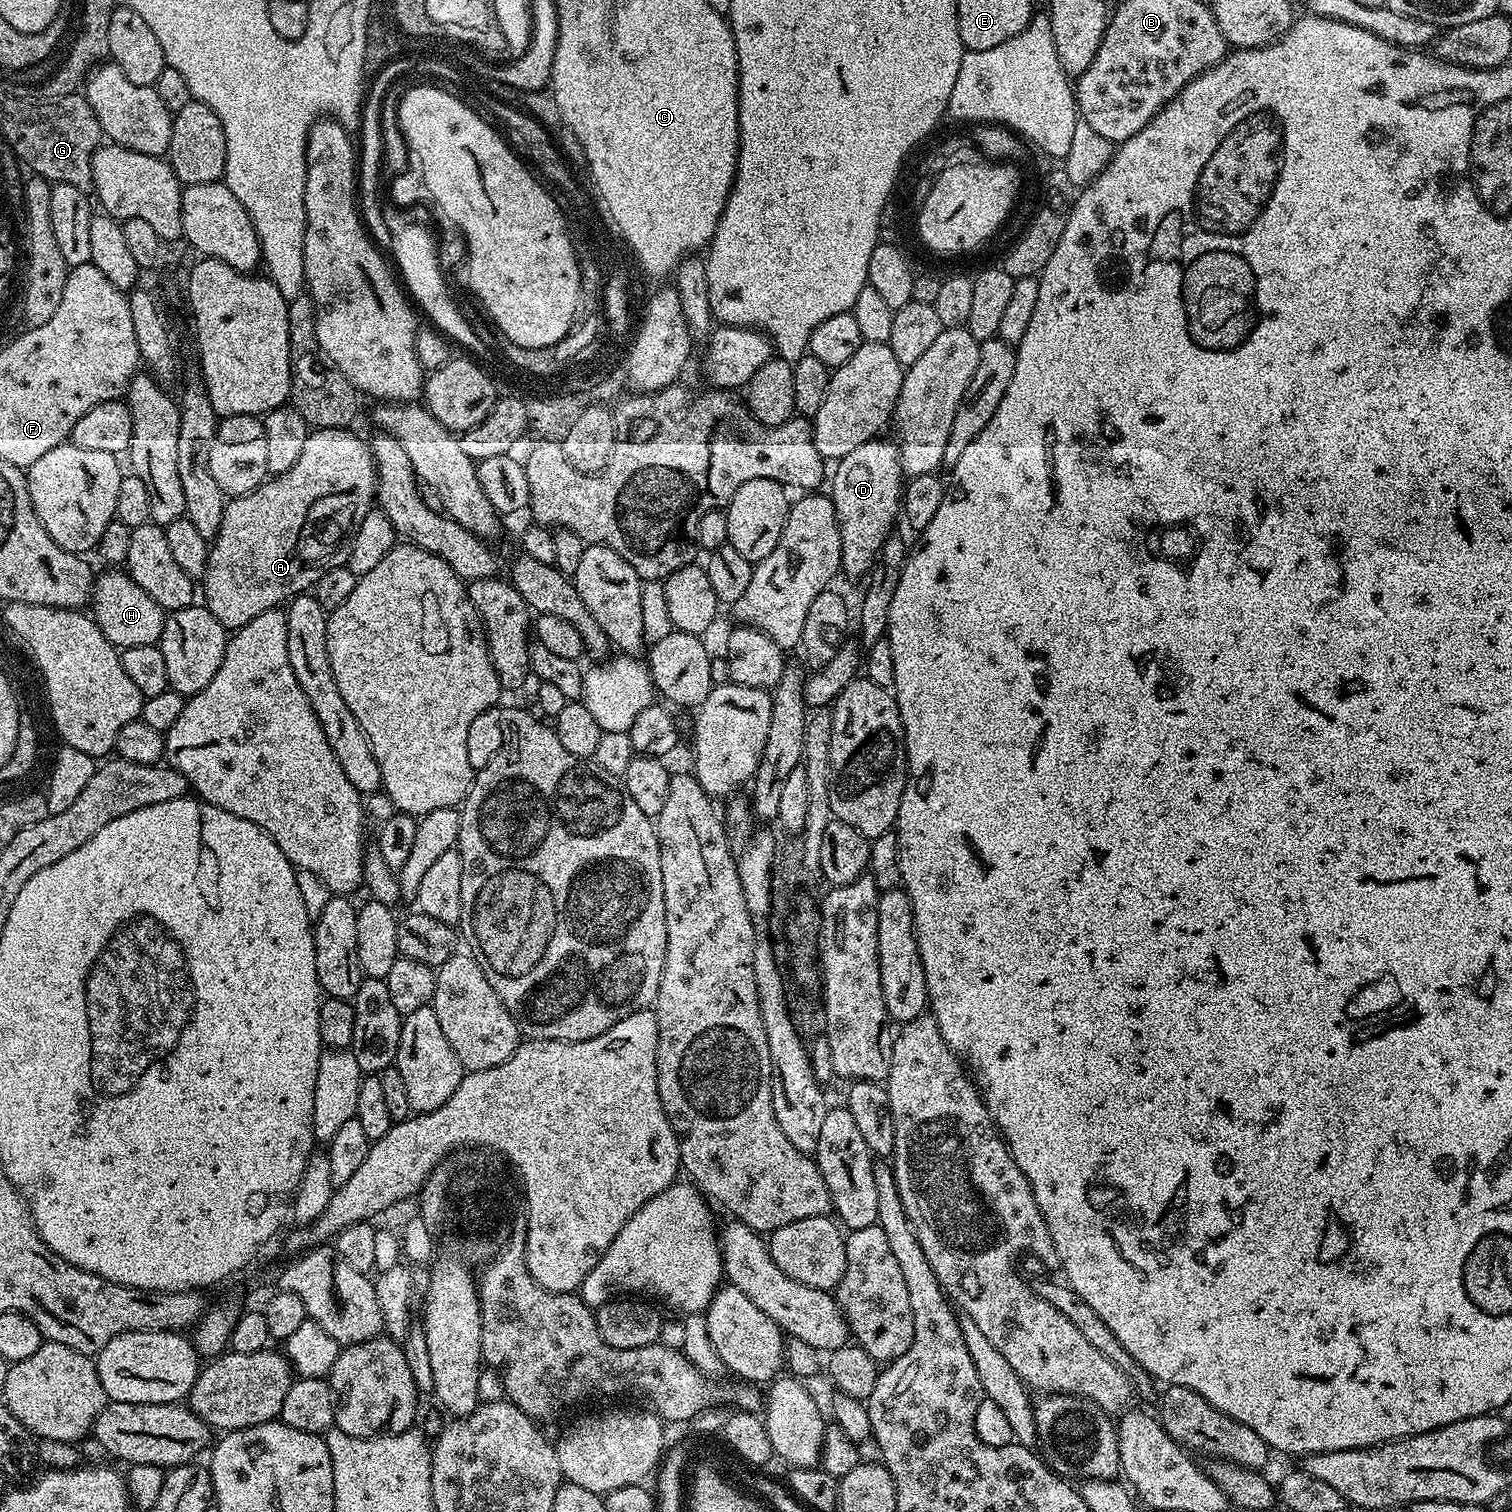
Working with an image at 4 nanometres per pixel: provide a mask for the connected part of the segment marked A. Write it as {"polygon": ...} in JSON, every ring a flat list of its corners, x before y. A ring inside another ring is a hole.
{"polygon":[[348,428,309,431,306,446,298,462,271,478,245,496,231,497,225,503,222,526,208,550,208,565,202,581,202,600,222,622,226,630,246,626,258,614,280,608,297,594,315,589,324,574,348,563,352,539,356,537,362,518,373,511,376,494,376,460,367,439,355,436]]}

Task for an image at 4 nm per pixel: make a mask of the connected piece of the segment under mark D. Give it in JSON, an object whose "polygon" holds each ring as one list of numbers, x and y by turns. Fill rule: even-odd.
{"polygon":[[877,438,875,440,867,440,862,442,862,446,858,446,855,450,850,450,850,454,846,454,842,459,835,461,834,468,836,468,836,473,831,473,830,484,832,480,832,489,830,489,830,495,832,497,832,505,836,511,836,521,840,527,840,567,842,569,843,575,848,576,860,576,863,577,865,574,872,571,879,555,882,550,882,546,886,542,886,538,893,535,894,528,892,528,892,523,895,522,896,516,901,515,901,497,904,495,904,487,906,485,906,477,902,466,900,465,900,449,895,443,892,444,885,438]]}

